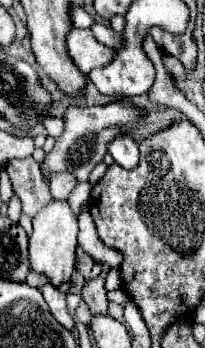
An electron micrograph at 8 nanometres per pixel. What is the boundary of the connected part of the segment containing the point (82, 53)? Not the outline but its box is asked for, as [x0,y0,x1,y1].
[66,28,116,74]

